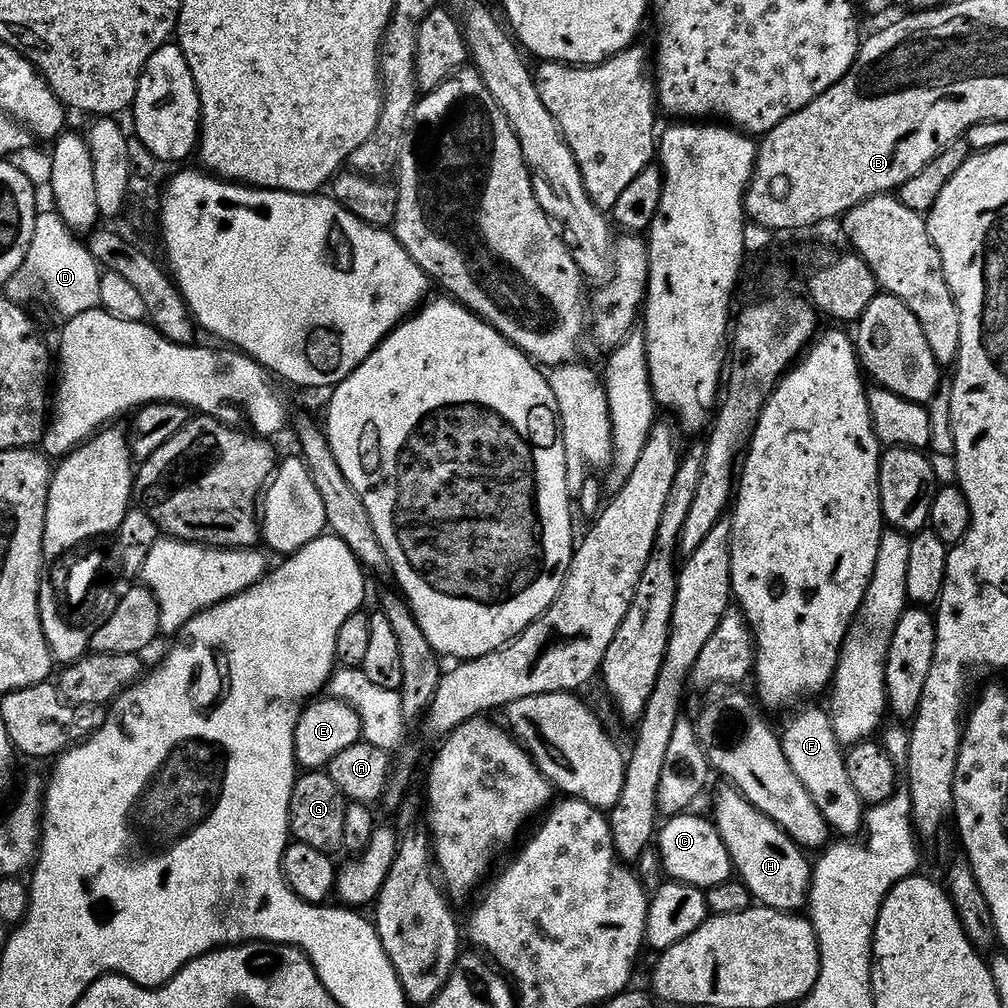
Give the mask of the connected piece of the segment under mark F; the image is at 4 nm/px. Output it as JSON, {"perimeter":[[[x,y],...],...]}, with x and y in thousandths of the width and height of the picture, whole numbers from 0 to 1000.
{"perimeter":[[[798,702],[790,706],[778,718],[778,726],[773,727],[774,739],[784,756],[784,764],[792,768],[792,776],[800,780],[800,788],[808,792],[808,800],[815,804],[822,822],[837,831],[845,831],[854,824],[859,799],[851,784],[843,777],[843,768],[839,768],[835,740],[827,732],[825,717],[820,705],[813,702]]]}

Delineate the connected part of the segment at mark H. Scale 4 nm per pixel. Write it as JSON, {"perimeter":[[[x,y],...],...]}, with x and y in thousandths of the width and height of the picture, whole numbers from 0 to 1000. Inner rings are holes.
{"perimeter":[[[718,776],[711,784],[704,810],[726,852],[729,868],[738,876],[751,898],[771,901],[773,905],[790,905],[799,900],[802,876],[806,874],[806,857],[798,850],[801,849],[799,842],[789,837],[725,777]]]}

